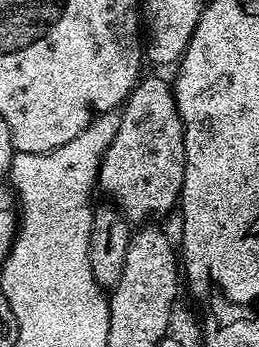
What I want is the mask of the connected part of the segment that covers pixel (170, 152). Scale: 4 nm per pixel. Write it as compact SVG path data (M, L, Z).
M145 75L122 105L118 134L100 158L99 191L109 196L111 203L120 209L130 222L148 222L151 216L160 216L177 207L184 181L184 127L178 114L176 94L171 83L160 76Z

